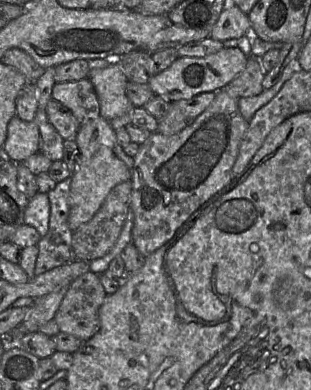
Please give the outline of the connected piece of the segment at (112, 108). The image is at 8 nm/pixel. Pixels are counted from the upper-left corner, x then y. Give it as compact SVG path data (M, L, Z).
M116 60L103 68L90 70L88 79L95 89L103 119L110 121L133 108L126 95L128 80Z

